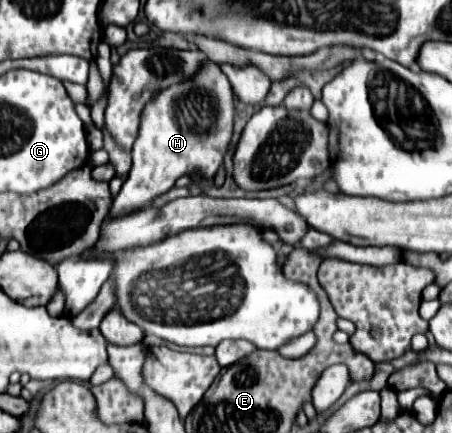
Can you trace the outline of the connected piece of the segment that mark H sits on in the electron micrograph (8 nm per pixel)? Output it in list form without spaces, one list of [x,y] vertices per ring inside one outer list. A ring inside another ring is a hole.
[[[206,61],[200,69],[200,73],[194,75],[194,79],[172,85],[164,91],[160,91],[144,109],[140,133],[132,147],[132,169],[120,189],[120,193],[114,197],[112,209],[108,219],[122,217],[134,211],[140,211],[144,207],[150,207],[156,197],[166,193],[174,187],[174,181],[182,175],[188,175],[192,171],[200,171],[202,177],[212,179],[222,165],[222,155],[226,151],[226,145],[232,137],[232,123],[234,123],[234,93],[230,89],[230,83],[226,75],[220,71],[220,67],[212,61]]]

